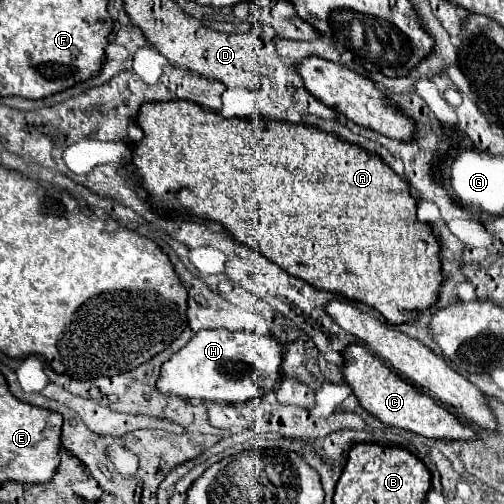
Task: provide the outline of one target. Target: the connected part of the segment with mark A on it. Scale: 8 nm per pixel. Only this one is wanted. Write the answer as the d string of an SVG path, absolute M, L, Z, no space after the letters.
M190 101L144 103L140 107L138 117L136 117L136 125L144 131L144 139L130 143L132 145L130 147L130 155L132 155L130 165L134 165L136 183L138 183L138 187L142 187L148 193L148 203L156 215L168 217L168 219L172 215L172 219L192 217L192 219L202 219L202 221L214 221L214 223L222 225L228 233L232 233L232 237L236 241L260 251L266 259L276 263L280 269L284 269L292 277L310 283L314 289L332 291L332 293L338 293L350 301L360 301L360 303L376 309L390 325L406 323L412 319L412 313L422 311L422 309L436 303L438 287L442 283L440 259L438 259L440 245L438 245L436 237L432 235L430 225L420 223L416 219L416 199L410 195L408 183L404 179L400 179L388 165L384 165L380 157L376 157L376 155L372 155L372 153L368 153L348 141L342 141L334 135L328 135L328 133L320 131L318 127L280 123L280 121L268 121L268 119L254 119L254 117L226 119L220 113L208 111L208 109L198 107L196 103L190 103Z

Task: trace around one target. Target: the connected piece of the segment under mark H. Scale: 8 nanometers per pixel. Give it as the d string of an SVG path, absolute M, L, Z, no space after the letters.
M210 329L196 333L178 353L174 353L160 371L156 391L180 399L200 399L206 403L246 403L262 397L276 387L276 373L282 363L282 347L270 335Z

